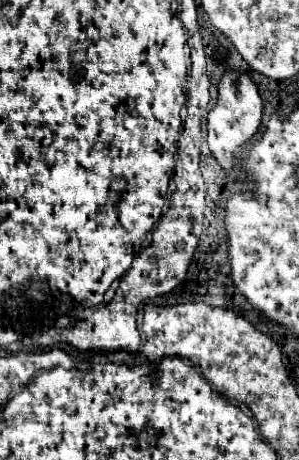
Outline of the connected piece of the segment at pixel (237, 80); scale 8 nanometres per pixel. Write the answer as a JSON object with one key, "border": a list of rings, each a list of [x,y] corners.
{"border":[[[224,71],[218,81],[218,101],[214,109],[208,113],[208,145],[212,155],[220,161],[220,165],[228,171],[230,177],[242,179],[242,171],[234,169],[234,155],[242,143],[246,143],[260,127],[262,121],[262,99],[258,95],[256,83],[248,75],[240,75],[238,71]]]}

